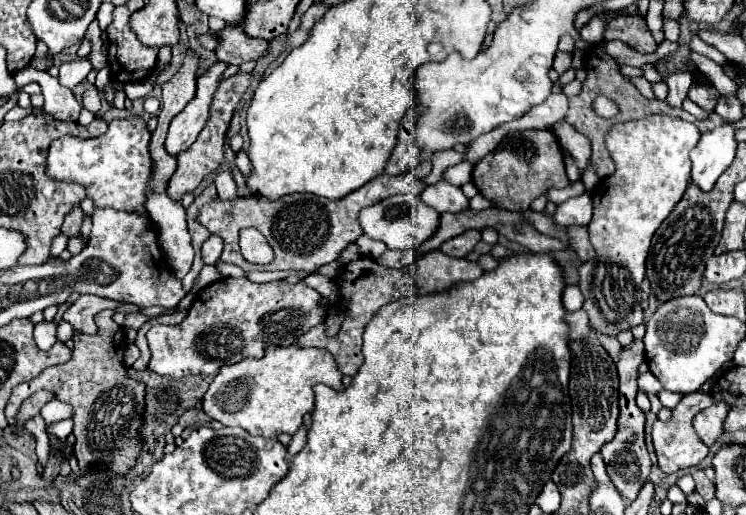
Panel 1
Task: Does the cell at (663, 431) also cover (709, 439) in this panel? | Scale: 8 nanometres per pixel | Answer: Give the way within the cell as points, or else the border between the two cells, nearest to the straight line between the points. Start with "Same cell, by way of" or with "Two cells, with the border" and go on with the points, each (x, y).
Two cells, with the border (709, 447), (702, 442), (702, 439), (694, 430), (694, 416), (700, 410), (714, 404), (714, 402), (730, 404)

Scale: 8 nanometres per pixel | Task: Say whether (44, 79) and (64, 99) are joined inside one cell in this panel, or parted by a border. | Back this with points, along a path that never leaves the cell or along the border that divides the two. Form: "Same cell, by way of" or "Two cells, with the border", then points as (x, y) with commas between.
Same cell, by way of (52, 93)

